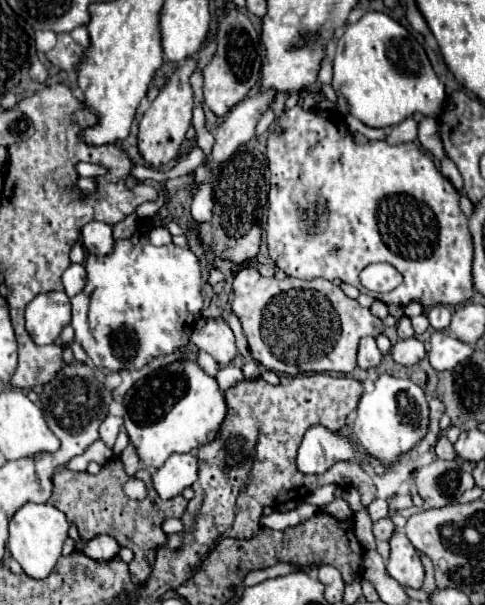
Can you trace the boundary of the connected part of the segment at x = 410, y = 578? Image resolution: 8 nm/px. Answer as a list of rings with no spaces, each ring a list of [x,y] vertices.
[[[398,529],[390,539],[390,559],[386,569],[402,587],[420,589],[424,583],[424,565],[408,537]]]

